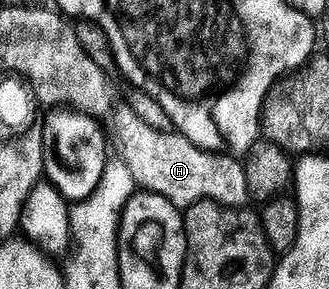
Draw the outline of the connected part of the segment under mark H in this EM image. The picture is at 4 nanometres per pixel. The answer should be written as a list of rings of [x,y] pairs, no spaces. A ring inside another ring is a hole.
[[[154,129],[148,143],[141,151],[141,160],[134,168],[136,182],[145,192],[166,197],[181,209],[187,209],[199,199],[212,199],[228,207],[249,206],[248,198],[253,198],[253,180],[249,168],[244,168],[236,158],[228,153],[217,153],[192,143],[175,130]]]

